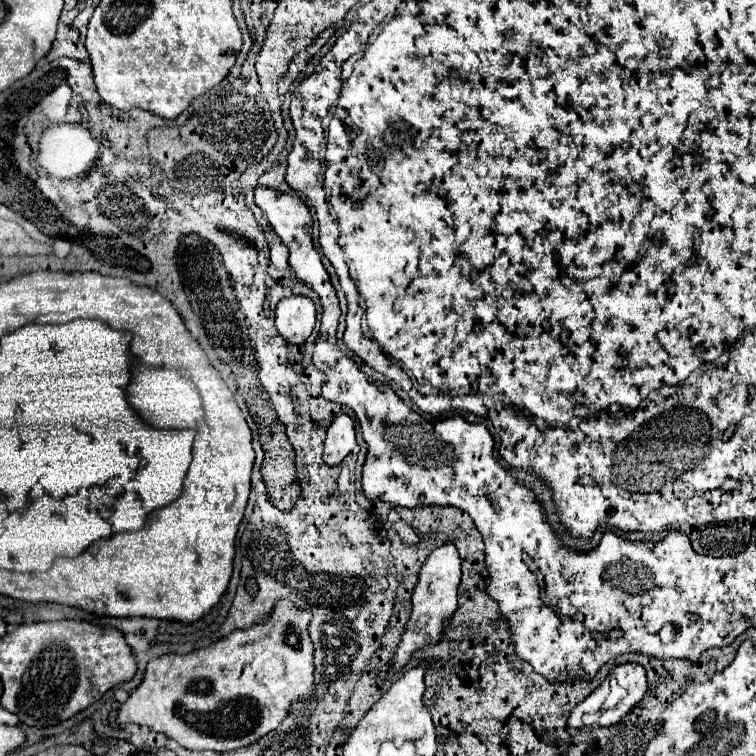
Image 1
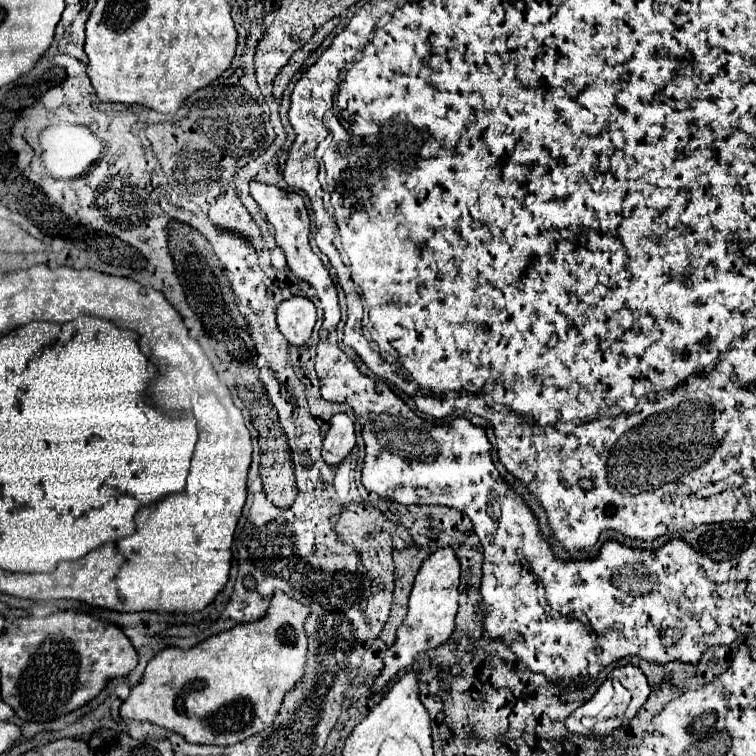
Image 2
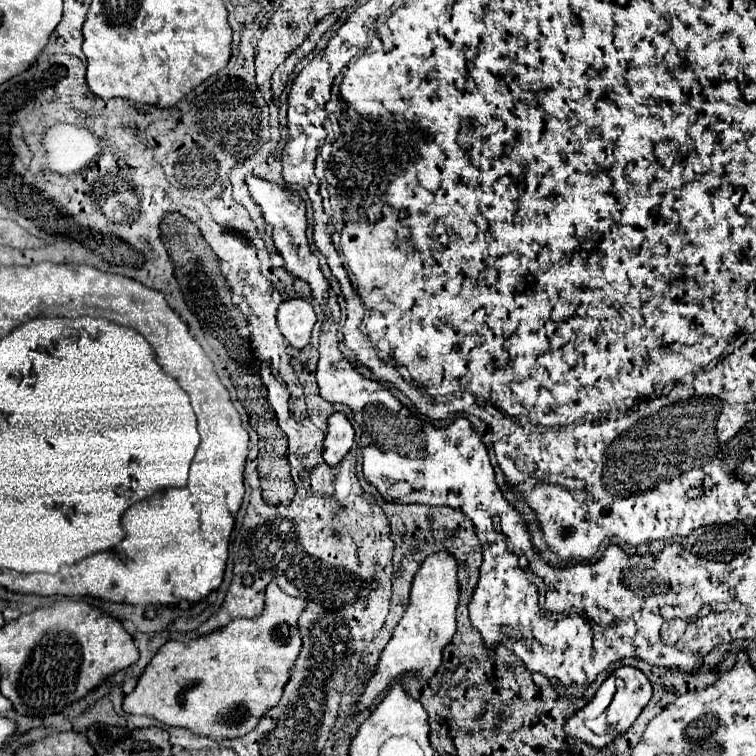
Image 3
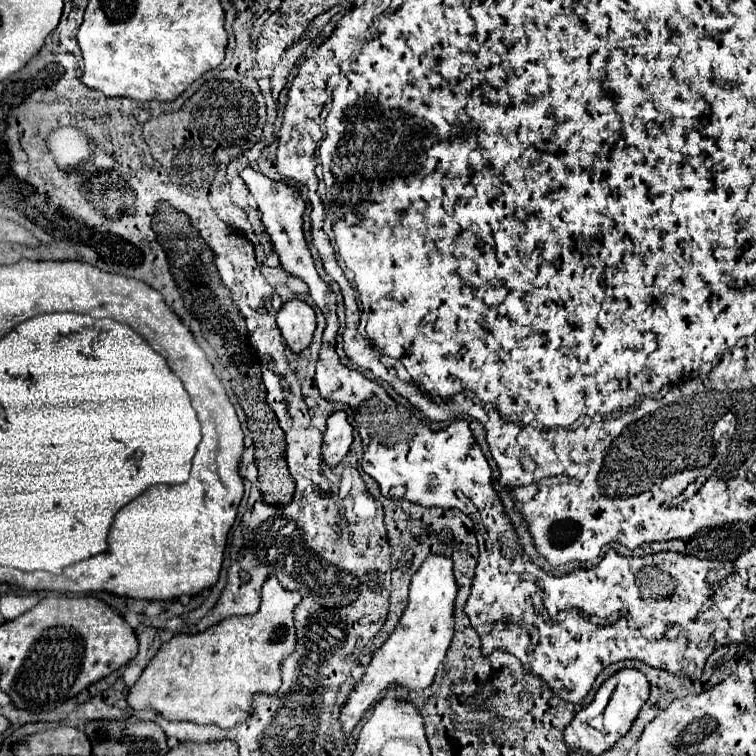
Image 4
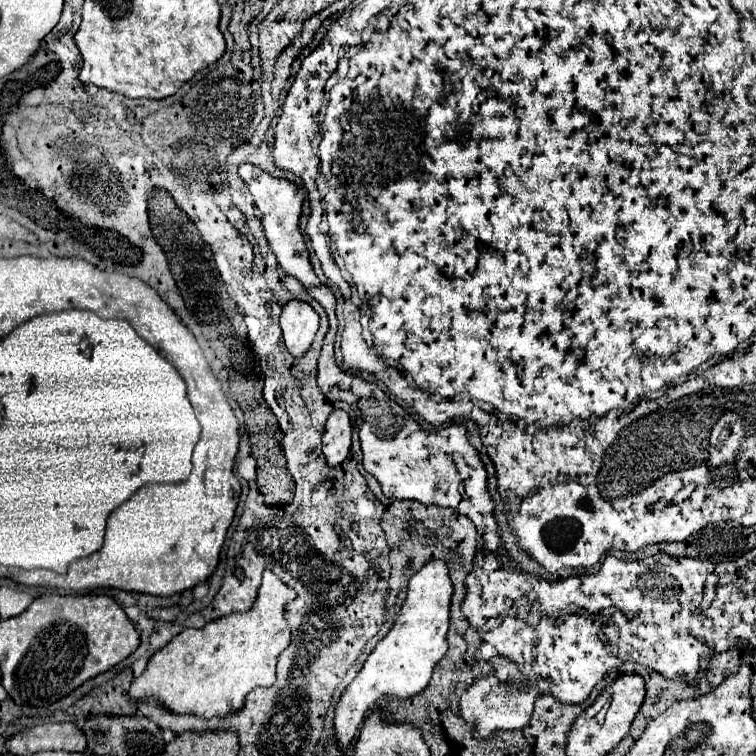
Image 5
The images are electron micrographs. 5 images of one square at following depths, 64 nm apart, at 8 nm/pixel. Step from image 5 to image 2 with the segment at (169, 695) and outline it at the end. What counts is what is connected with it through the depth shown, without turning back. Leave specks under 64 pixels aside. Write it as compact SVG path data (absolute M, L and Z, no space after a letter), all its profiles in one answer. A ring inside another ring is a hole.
M276 590L264 618L250 624L236 624L236 628L214 634L208 640L188 650L174 646L164 648L148 662L140 684L136 684L130 696L124 700L120 708L120 716L154 722L162 728L178 732L192 744L226 746L226 744L236 744L252 734L258 734L260 730L272 724L284 694L300 680L304 672L304 662L306 662L304 620L308 614L310 608L306 604L300 604L298 600L286 596L282 590ZM262 664L286 664L284 678L282 676L272 678L270 670L264 670L266 666Z

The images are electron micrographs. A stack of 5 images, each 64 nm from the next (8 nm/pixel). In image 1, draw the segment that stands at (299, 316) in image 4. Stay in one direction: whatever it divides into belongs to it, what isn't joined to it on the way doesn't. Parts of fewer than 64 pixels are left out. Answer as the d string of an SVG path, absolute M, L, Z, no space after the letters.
M290 296L276 306L276 328L290 344L304 344L316 322L314 302L306 296Z

